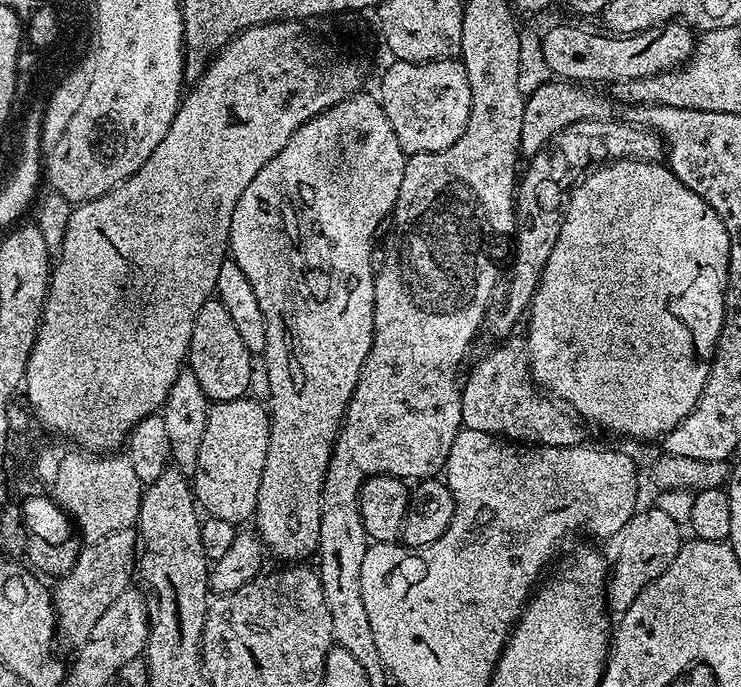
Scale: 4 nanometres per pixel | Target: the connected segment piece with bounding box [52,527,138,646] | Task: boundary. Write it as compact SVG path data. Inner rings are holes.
M135 527L114 530L114 534L106 534L106 538L89 543L88 548L79 549L72 569L55 581L52 602L56 606L56 619L59 631L75 646L81 646L90 638L90 632L98 622L98 618L106 613L110 604L133 583L132 571L136 568L136 544L138 548L138 532Z

